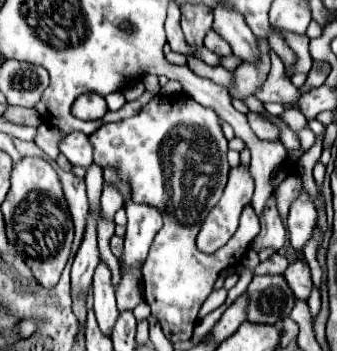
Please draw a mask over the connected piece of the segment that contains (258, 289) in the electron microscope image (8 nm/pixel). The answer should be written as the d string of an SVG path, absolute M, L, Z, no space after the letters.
M261 275L253 277L249 289L249 321L265 323L265 325L277 325L285 317L289 317L295 295L289 289L283 275Z

